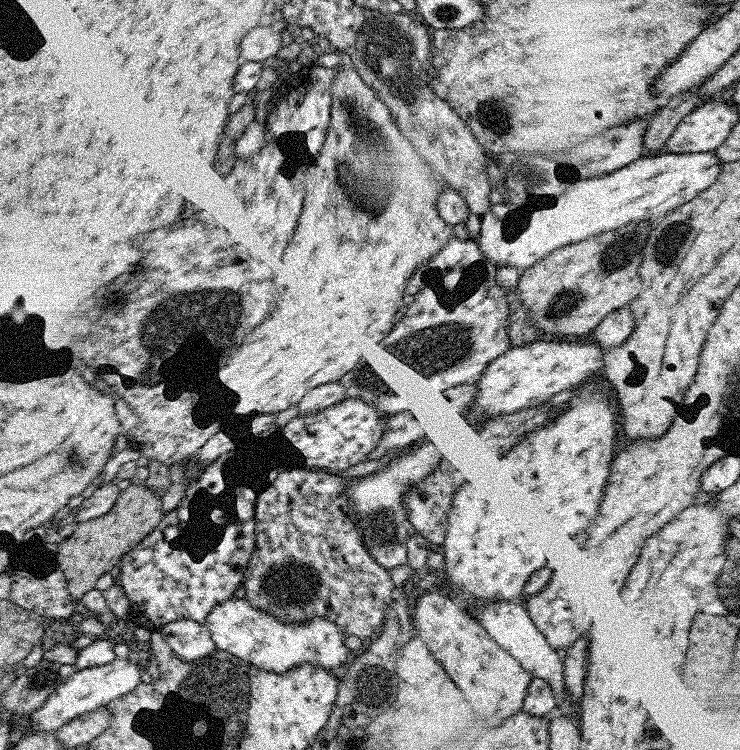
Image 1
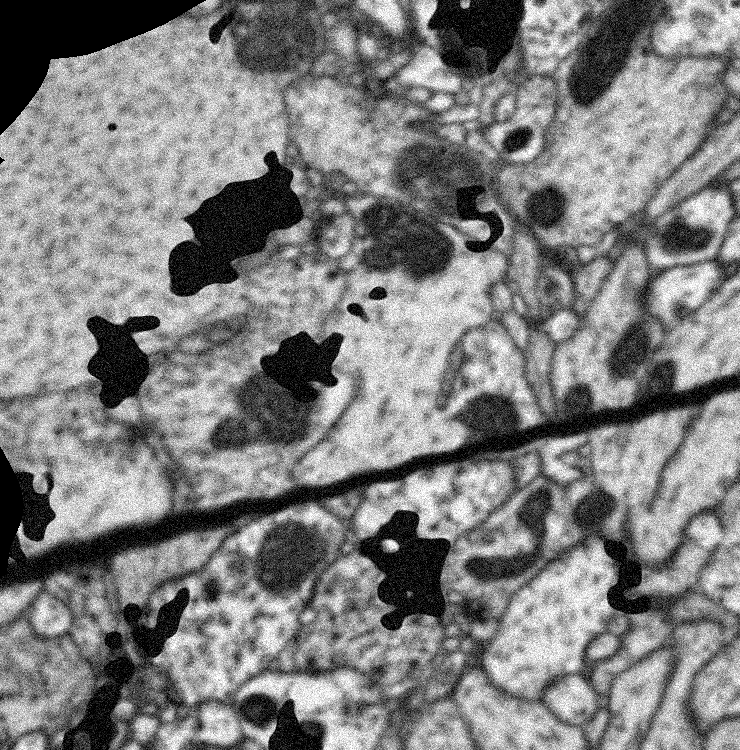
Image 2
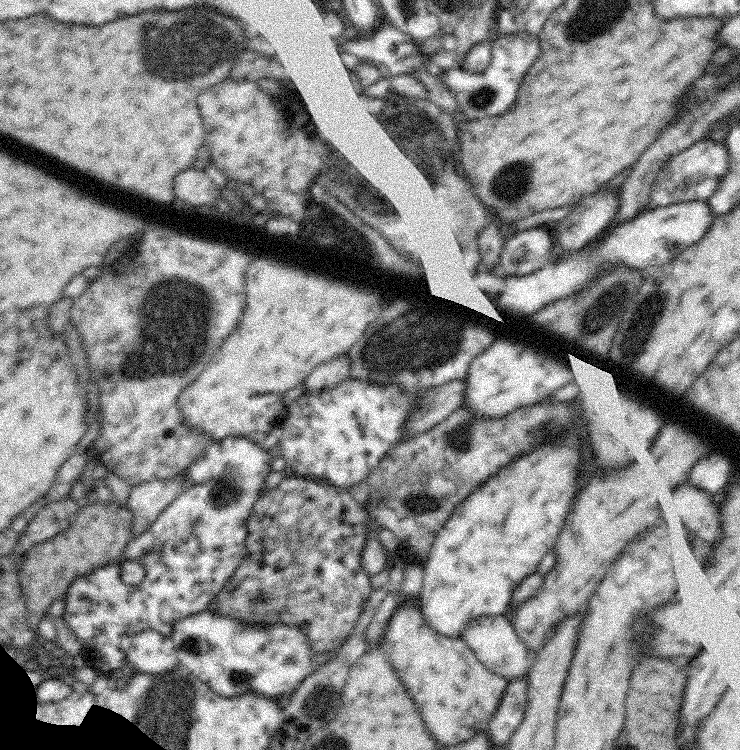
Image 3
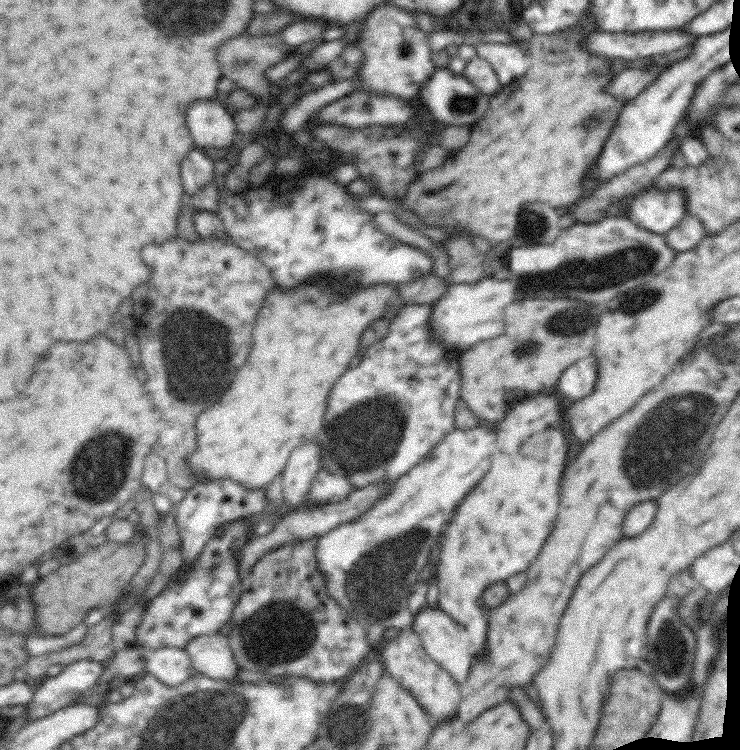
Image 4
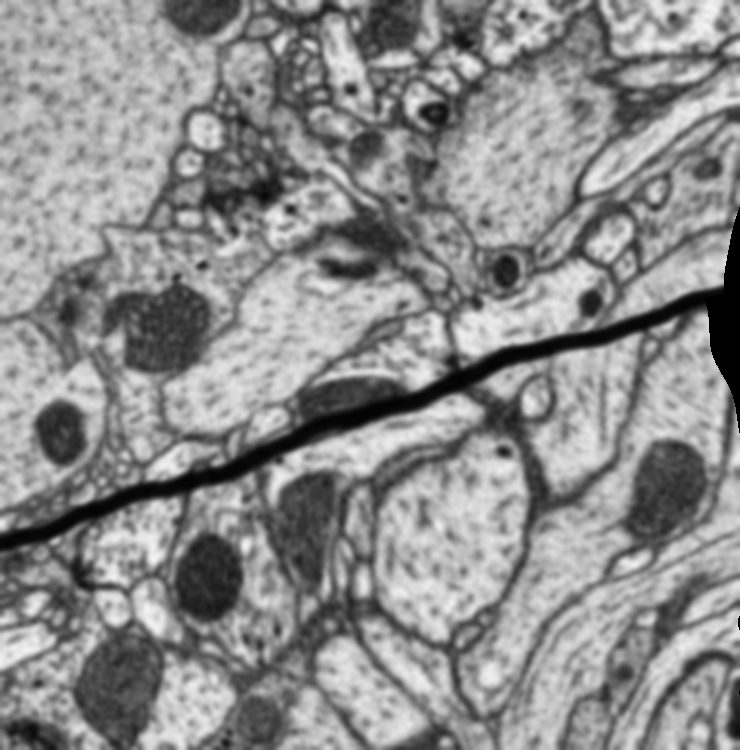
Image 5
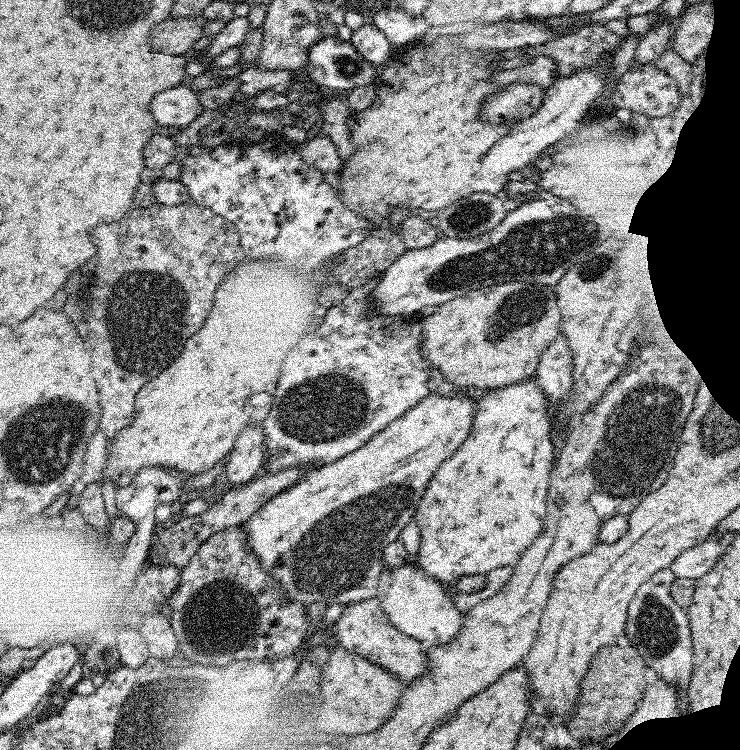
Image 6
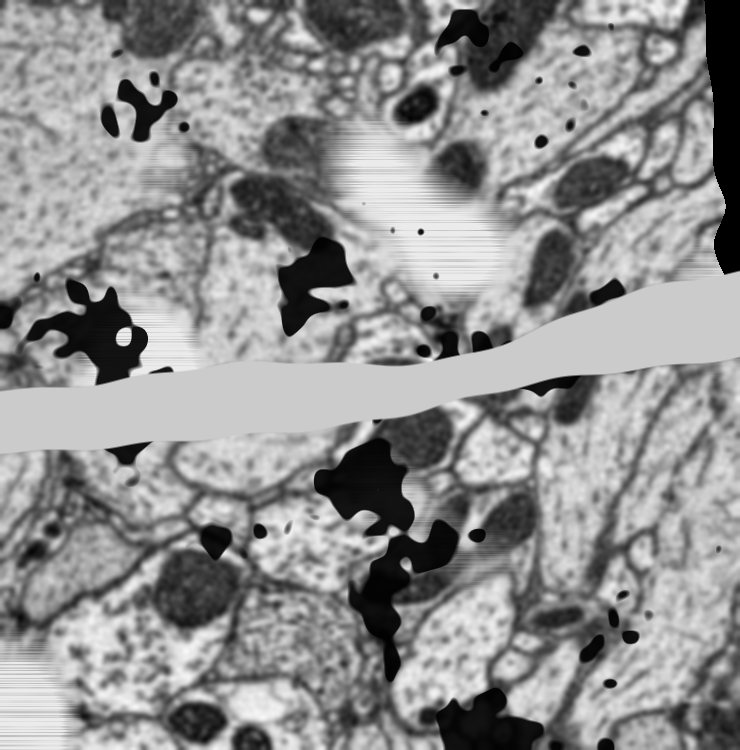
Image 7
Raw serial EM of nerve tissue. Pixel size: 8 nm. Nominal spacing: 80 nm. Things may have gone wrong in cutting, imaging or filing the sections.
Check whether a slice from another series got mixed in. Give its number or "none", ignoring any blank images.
none

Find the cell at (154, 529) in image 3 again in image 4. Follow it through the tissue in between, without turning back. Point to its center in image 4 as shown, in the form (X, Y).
(200, 604)

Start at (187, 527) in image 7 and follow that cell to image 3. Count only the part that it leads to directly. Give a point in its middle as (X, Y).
(148, 501)

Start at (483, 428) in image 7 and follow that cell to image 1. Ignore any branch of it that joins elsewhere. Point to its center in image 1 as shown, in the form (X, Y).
(523, 377)

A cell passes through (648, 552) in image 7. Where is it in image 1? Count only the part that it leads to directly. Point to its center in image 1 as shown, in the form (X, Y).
(725, 473)

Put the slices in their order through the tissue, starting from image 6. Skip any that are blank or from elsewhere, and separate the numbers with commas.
6, 4, 5, 1, 3, 2, 7

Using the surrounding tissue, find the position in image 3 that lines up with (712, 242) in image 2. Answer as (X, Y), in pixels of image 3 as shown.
(712, 180)

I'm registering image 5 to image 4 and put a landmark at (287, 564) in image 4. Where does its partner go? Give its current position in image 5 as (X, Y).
(218, 489)

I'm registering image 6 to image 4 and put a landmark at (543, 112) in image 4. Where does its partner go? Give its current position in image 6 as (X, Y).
(445, 102)

